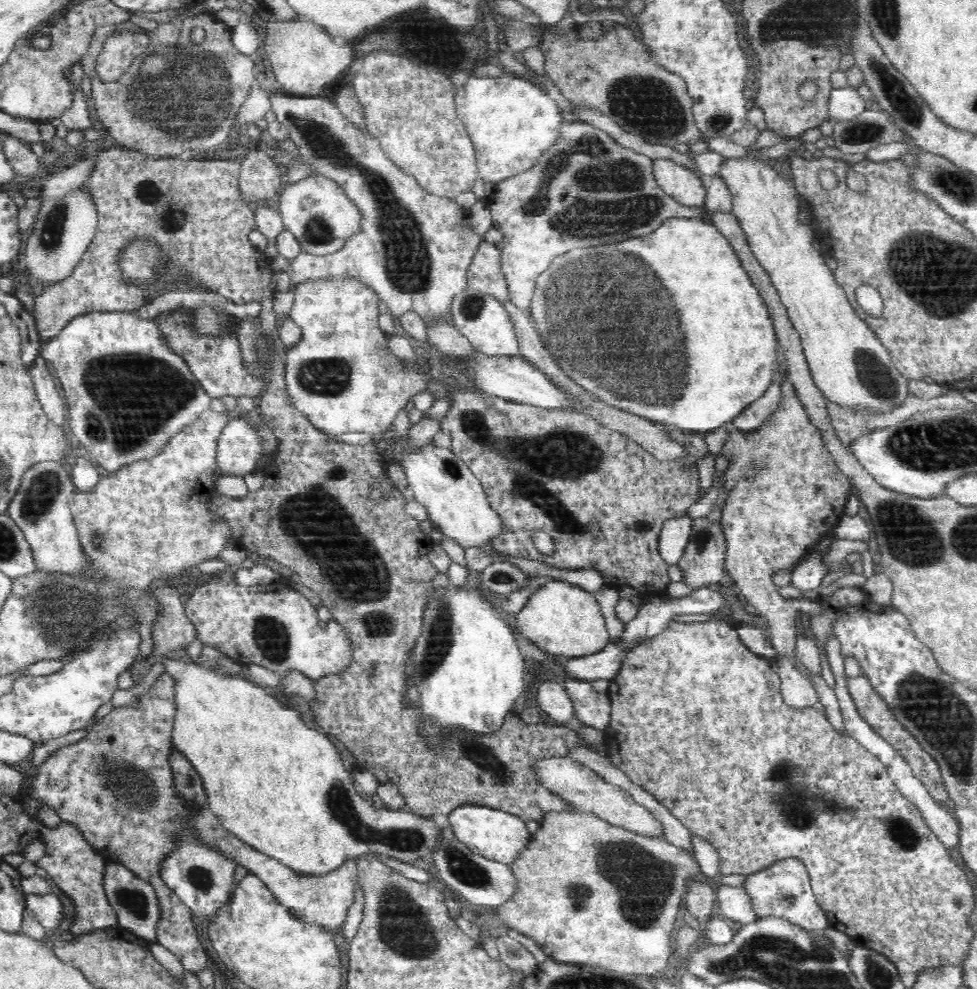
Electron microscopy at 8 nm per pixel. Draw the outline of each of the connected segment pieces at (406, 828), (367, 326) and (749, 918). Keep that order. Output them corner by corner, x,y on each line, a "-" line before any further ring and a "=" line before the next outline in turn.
169,657
162,662
165,666
165,672
170,673
176,682
176,714
174,716
174,725
172,728
172,746
176,747
188,761
197,770
198,775
202,778
204,791
207,797
207,806
219,819
219,823
227,832
235,835
240,841
249,844
256,851
276,859
284,867
300,873
301,876
325,876
328,872
336,871
346,860
356,861
363,858
370,852
373,854
385,854
390,858
402,861
408,864
420,864
426,862
431,856
434,845
440,842
441,827
437,824
438,818
442,815
435,816
418,816
408,810
384,809
374,810
373,802
369,798
360,798
353,788
352,772
347,772
344,764
340,759
340,754
336,751
332,742
324,736
324,733
318,732
308,727
300,718
297,710
290,707
289,702
280,702
277,699
277,692
272,692
254,683
244,675
224,676
216,673
214,670
208,670
202,665
183,662
179,658
=
332,276
329,279
308,279
302,281
294,288
294,304
288,316
290,319
300,327
302,337
300,342
296,342
292,349
286,349
285,360
287,361
286,372
284,372
284,380
286,380
288,395
291,396
292,404
295,405
301,413
304,413
312,425
316,428
323,430
329,435
342,435
352,432
368,432
369,434
376,435
379,433
386,434
386,430
391,433
390,426
396,418
396,414
410,402
412,396
420,394
422,390
428,388
428,380
422,372
416,372
414,366
406,366
402,364
402,360
390,354
387,343
387,335
379,328
378,317
380,315
379,305
381,301
379,296
375,293
373,288
363,284
360,279
354,279
352,276
=
721,885
716,898
720,908
720,916
730,918
743,925
754,922
759,916
753,910
752,900
743,886
732,887

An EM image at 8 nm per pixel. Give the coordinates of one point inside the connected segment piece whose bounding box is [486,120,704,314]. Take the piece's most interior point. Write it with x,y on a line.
586,189

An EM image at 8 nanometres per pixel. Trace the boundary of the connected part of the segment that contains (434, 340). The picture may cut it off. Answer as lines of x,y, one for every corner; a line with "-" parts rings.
449,319
438,320
434,326
427,328
427,340
434,349
453,356
468,356
476,352
469,340
461,335

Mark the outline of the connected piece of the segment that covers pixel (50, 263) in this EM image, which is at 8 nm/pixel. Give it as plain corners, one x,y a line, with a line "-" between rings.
84,188
71,191
63,198
42,201
33,230
30,230
31,233
26,240
24,260
29,277
38,278
54,286
70,275
92,242
98,219
94,199

